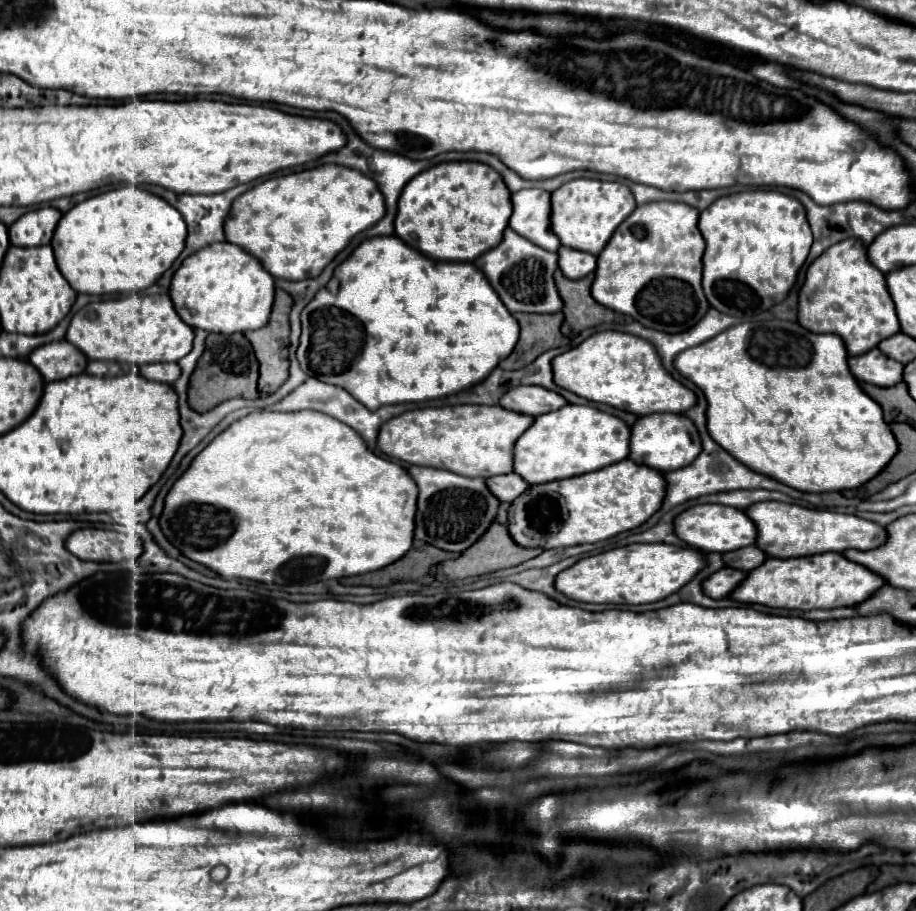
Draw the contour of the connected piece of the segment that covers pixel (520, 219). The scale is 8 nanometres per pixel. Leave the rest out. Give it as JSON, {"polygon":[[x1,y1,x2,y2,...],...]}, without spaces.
{"polygon":[[522,189,512,195,514,213,510,217,510,227,534,241,538,247,548,251,558,251,558,235,550,229,550,193,544,189]]}

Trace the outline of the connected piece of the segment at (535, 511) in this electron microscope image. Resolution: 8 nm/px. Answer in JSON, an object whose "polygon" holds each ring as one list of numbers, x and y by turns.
{"polygon":[[632,459,608,465,586,475,528,487,508,511,508,529,512,539,522,547,570,547,596,543,630,531,646,523,666,497,666,477]]}

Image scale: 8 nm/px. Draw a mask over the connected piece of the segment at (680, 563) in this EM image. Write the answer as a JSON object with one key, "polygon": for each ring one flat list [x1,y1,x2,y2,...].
{"polygon":[[634,543,580,559,556,577,556,589,582,603,642,605,670,597,706,567,706,555,692,547,668,543]]}

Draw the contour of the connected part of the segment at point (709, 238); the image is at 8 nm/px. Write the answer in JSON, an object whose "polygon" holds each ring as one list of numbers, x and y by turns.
{"polygon":[[756,189,724,195,700,213,698,225,706,239,706,251,702,258,702,288,706,299,714,309,734,317,768,311,770,307,782,303,812,247,812,229,806,219,806,209,798,199,780,191]]}

